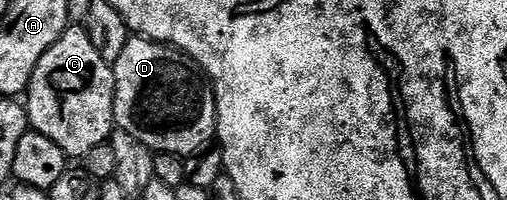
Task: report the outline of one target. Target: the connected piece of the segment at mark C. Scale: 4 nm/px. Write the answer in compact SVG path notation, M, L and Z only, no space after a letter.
M68 25L57 44L37 60L25 105L30 129L49 136L72 159L83 159L110 139L116 129L115 72L112 63L101 60L101 52L93 48L82 25Z

